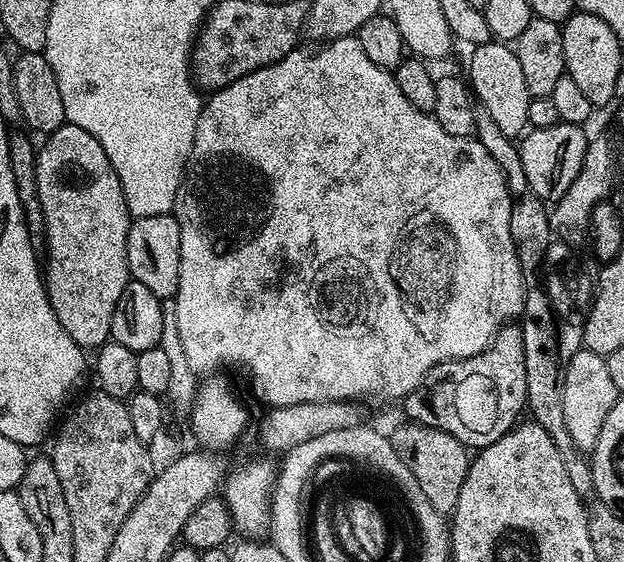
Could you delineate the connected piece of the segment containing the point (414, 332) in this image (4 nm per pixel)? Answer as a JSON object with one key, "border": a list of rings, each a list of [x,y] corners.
{"border":[[[352,35],[352,36],[350,36],[350,37],[339,37],[339,38],[338,38],[338,39],[336,39],[336,40],[335,40],[335,41],[328,41],[328,42],[326,42],[326,43],[323,43],[323,44],[320,44],[320,46],[321,46],[321,47],[320,47],[320,49],[319,49],[319,50],[317,50],[317,51],[316,51],[316,53],[310,53],[310,51],[309,51],[309,50],[307,50],[307,49],[303,49],[303,48],[304,48],[304,47],[296,47],[296,49],[294,49],[294,50],[293,50],[293,51],[292,51],[292,52],[291,52],[291,53],[290,53],[290,54],[289,54],[289,55],[285,55],[285,56],[284,56],[284,57],[283,57],[283,58],[281,58],[281,59],[280,59],[280,61],[278,61],[278,62],[277,62],[277,63],[273,63],[273,64],[272,64],[272,65],[266,65],[266,66],[265,66],[265,67],[261,67],[261,68],[260,68],[260,69],[258,69],[258,70],[257,70],[257,71],[253,71],[253,72],[252,72],[252,73],[250,73],[250,74],[249,74],[249,75],[245,75],[245,76],[244,76],[244,77],[242,77],[242,78],[241,78],[241,79],[237,79],[237,80],[236,80],[236,81],[234,81],[234,82],[233,82],[233,83],[229,83],[229,84],[228,84],[228,85],[226,85],[226,87],[225,87],[225,88],[224,88],[224,89],[217,89],[217,90],[214,90],[214,92],[212,92],[212,93],[211,93],[211,94],[210,94],[210,96],[208,96],[208,97],[211,97],[211,98],[209,98],[209,99],[208,99],[208,98],[206,98],[206,101],[205,101],[205,104],[204,104],[204,107],[203,107],[203,109],[202,109],[202,110],[201,110],[201,111],[200,111],[200,112],[199,112],[199,118],[198,118],[198,119],[197,119],[197,131],[196,131],[196,132],[195,132],[195,138],[194,138],[194,139],[193,139],[193,147],[192,147],[192,148],[191,148],[191,158],[189,158],[189,160],[187,160],[187,172],[186,172],[186,173],[184,173],[184,174],[183,174],[183,181],[182,181],[182,182],[181,182],[181,184],[180,184],[180,185],[179,185],[179,193],[178,193],[178,195],[177,195],[177,196],[176,196],[176,197],[175,197],[175,207],[174,207],[174,210],[173,210],[173,215],[174,215],[174,216],[175,216],[175,218],[176,218],[176,219],[177,219],[177,223],[178,223],[178,224],[179,224],[179,226],[180,226],[180,227],[181,227],[181,267],[180,267],[180,268],[179,268],[179,278],[178,278],[178,279],[177,279],[177,291],[176,291],[176,292],[175,292],[175,295],[174,295],[174,298],[173,298],[173,304],[175,304],[175,310],[173,310],[173,316],[174,316],[174,318],[175,318],[175,322],[176,322],[176,323],[177,323],[177,335],[181,335],[181,351],[185,351],[185,363],[189,363],[189,367],[190,367],[190,368],[191,368],[191,370],[193,370],[193,372],[194,372],[194,373],[196,373],[196,374],[197,374],[197,375],[211,375],[211,374],[214,374],[214,373],[215,373],[215,372],[216,372],[216,371],[219,371],[219,370],[221,370],[221,369],[219,369],[219,368],[221,368],[221,367],[222,367],[222,365],[243,365],[243,369],[244,369],[244,371],[245,371],[245,372],[247,372],[247,373],[248,373],[248,375],[249,375],[249,376],[251,376],[251,389],[252,389],[252,391],[253,391],[253,392],[255,392],[255,397],[256,397],[256,399],[257,399],[257,400],[259,400],[259,401],[264,401],[264,403],[265,403],[265,404],[264,404],[264,406],[267,406],[267,407],[289,407],[289,406],[290,406],[290,405],[293,405],[293,404],[295,404],[295,403],[317,403],[317,402],[318,402],[318,401],[349,401],[349,402],[352,402],[352,403],[359,403],[359,400],[363,400],[363,401],[395,401],[395,400],[397,400],[397,399],[398,399],[398,397],[407,397],[407,396],[409,396],[409,395],[410,395],[410,393],[411,393],[411,392],[413,392],[413,391],[414,391],[414,389],[415,389],[415,388],[416,388],[416,389],[417,389],[417,390],[418,390],[418,389],[419,389],[419,388],[420,388],[420,386],[422,386],[422,383],[423,383],[423,378],[424,378],[424,377],[426,377],[426,376],[427,376],[427,372],[428,372],[428,371],[429,371],[429,370],[430,370],[430,369],[432,369],[432,368],[433,368],[433,367],[437,367],[437,363],[445,363],[445,362],[446,362],[446,361],[460,361],[460,360],[461,360],[461,359],[465,359],[465,358],[466,358],[466,357],[472,357],[472,356],[473,356],[473,355],[477,355],[477,354],[478,354],[478,353],[480,353],[480,352],[481,352],[481,351],[485,351],[485,347],[489,347],[489,346],[490,346],[490,345],[491,345],[491,340],[492,340],[492,339],[493,339],[493,338],[495,338],[495,335],[496,335],[496,333],[498,333],[498,332],[499,332],[499,330],[500,330],[500,329],[502,329],[502,328],[503,328],[503,326],[504,326],[504,325],[506,325],[506,324],[508,324],[508,323],[511,323],[511,322],[514,322],[514,321],[515,321],[515,320],[516,320],[516,318],[518,318],[518,317],[519,317],[519,316],[520,316],[520,314],[522,314],[522,311],[523,311],[523,295],[524,295],[524,292],[525,292],[525,274],[524,274],[524,272],[523,272],[523,268],[521,268],[521,267],[520,267],[520,265],[519,265],[519,256],[517,256],[517,254],[516,254],[516,253],[515,253],[515,242],[516,242],[516,238],[515,238],[515,237],[514,237],[514,236],[513,236],[513,235],[512,235],[512,233],[511,233],[511,232],[510,232],[510,231],[509,231],[509,219],[510,219],[510,218],[511,218],[511,207],[512,207],[512,204],[513,204],[513,198],[512,198],[512,195],[511,195],[511,193],[510,193],[510,192],[509,192],[509,191],[508,191],[508,189],[507,189],[507,184],[506,184],[506,183],[505,183],[505,179],[504,179],[504,178],[503,178],[503,172],[502,172],[502,171],[500,171],[500,169],[499,169],[499,168],[498,168],[498,167],[497,167],[497,163],[496,163],[496,162],[495,162],[495,160],[494,160],[494,159],[493,159],[493,155],[489,155],[489,151],[485,151],[485,147],[481,147],[481,143],[480,143],[480,142],[479,142],[479,141],[476,141],[476,140],[475,140],[475,138],[474,138],[474,137],[458,137],[458,136],[457,136],[457,135],[449,135],[449,131],[445,131],[445,127],[441,127],[441,123],[437,123],[437,122],[436,122],[436,121],[435,121],[435,118],[434,118],[434,116],[432,116],[432,114],[431,114],[431,113],[430,113],[430,112],[423,112],[423,111],[421,111],[421,110],[418,110],[418,109],[417,109],[417,107],[413,107],[413,104],[411,104],[411,103],[409,103],[409,100],[407,100],[407,99],[405,99],[405,94],[404,94],[404,92],[402,92],[402,91],[401,91],[401,90],[400,90],[400,88],[399,88],[399,87],[398,87],[398,85],[397,85],[397,83],[396,83],[396,82],[395,82],[395,74],[394,74],[394,72],[392,72],[392,70],[390,70],[390,69],[382,69],[382,68],[381,68],[381,67],[377,67],[377,63],[373,63],[373,59],[369,59],[369,55],[365,55],[365,50],[363,50],[363,48],[362,48],[362,47],[361,47],[361,43],[360,43],[360,42],[359,42],[359,38],[358,38],[358,36],[355,36],[355,35]]]}

